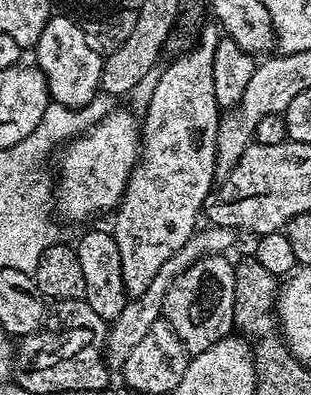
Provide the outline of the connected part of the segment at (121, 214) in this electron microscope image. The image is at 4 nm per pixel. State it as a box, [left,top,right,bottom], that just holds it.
[111,24,223,298]

